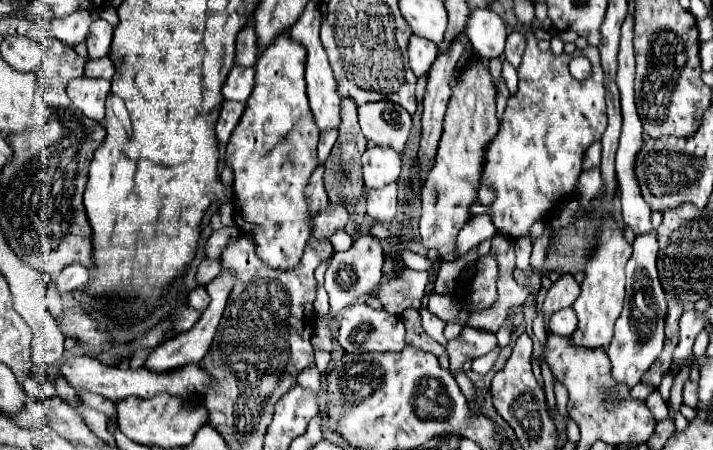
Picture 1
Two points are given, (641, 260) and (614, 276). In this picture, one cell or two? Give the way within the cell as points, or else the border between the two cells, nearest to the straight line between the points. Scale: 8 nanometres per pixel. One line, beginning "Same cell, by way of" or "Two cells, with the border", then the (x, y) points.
Two cells, with the border (606, 350), (612, 342), (614, 325), (624, 306), (625, 268), (633, 253), (632, 243)

